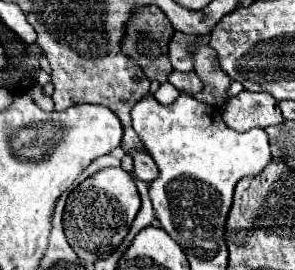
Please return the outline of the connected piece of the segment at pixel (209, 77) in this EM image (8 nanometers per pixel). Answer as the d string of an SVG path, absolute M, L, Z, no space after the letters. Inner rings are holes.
M198 35L198 45L194 53L194 71L204 81L204 91L196 95L202 103L220 107L226 101L226 91L232 83L226 73L222 73L222 67L218 65L218 55L214 49L208 47L208 43L202 41L202 35Z

